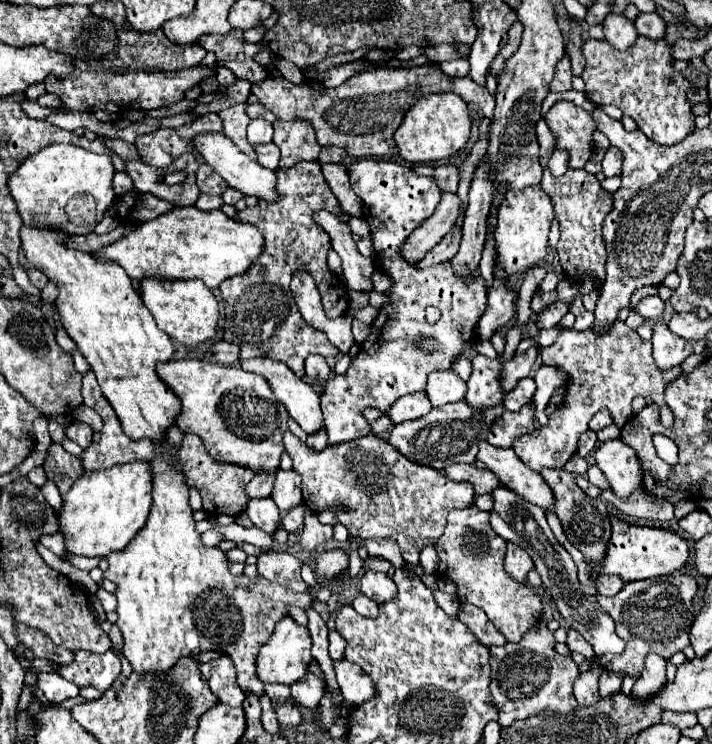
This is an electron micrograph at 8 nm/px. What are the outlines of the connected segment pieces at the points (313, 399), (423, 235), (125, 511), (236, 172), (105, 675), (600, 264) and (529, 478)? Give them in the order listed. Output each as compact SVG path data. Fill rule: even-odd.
M256 357L256 359L246 359L246 361L240 361L240 367L244 371L252 371L252 373L260 373L268 379L276 399L288 409L290 417L302 427L302 431L306 435L312 435L316 431L320 431L324 427L324 417L322 417L322 409L320 409L320 395L308 385L304 383L298 375L290 373L290 369L280 363L280 361L274 361L274 359L268 359L268 357Z
M444 193L434 215L408 237L402 255L408 261L420 261L454 227L460 213L460 197L456 193Z
M144 461L114 465L112 469L106 471L84 473L80 479L74 481L70 491L62 495L62 507L56 513L56 517L60 519L58 531L64 535L66 551L82 557L106 557L112 551L122 551L130 543L130 539L140 531L140 527L144 527L150 513L150 503L152 503L152 475L150 465Z
M204 133L198 135L194 139L194 145L198 149L198 153L204 157L204 161L232 187L238 189L242 195L246 197L256 197L262 201L276 201L278 199L278 191L276 191L276 171L262 167L256 161L250 161L224 133Z
M80 651L76 653L76 659L70 665L64 665L58 669L58 675L72 681L78 687L96 687L100 693L104 689L110 689L112 681L120 675L120 659L108 651L108 653L88 653Z
M544 119L536 123L536 137L540 143L540 163L544 167L540 187L544 189L544 193L548 193L548 197L554 205L556 217L560 219L560 241L558 241L556 251L560 257L562 275L564 275L564 279L568 279L572 283L580 283L584 271L592 271L594 277L602 283L604 281L604 263L606 263L602 223L604 223L604 217L612 211L612 197L608 193L604 193L604 189L600 187L600 181L594 175L590 175L588 171L568 171L562 177L552 177L546 171L546 163L554 151L554 137Z
M488 441L480 443L478 457L490 471L496 473L502 485L522 495L532 505L554 513L554 493L544 481L544 477L528 469L512 449L500 449Z

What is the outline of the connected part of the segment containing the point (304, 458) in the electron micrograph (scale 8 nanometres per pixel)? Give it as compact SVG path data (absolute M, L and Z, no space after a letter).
M288 431L284 433L284 447L294 461L294 471L302 477L304 503L312 507L314 513L336 509L340 505L350 507L350 511L336 509L338 521L350 535L362 539L396 539L404 561L412 567L418 565L420 551L426 545L436 545L444 533L448 513L474 503L472 485L466 481L450 481L442 471L408 461L392 449L388 441L372 433L356 441L326 447L322 453L314 453Z

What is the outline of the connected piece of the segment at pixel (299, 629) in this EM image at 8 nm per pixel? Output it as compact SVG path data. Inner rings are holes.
M286 617L276 625L272 637L262 645L258 659L256 659L256 675L262 683L282 683L282 685L292 685L300 681L306 675L308 661L312 661L312 637L306 627L298 625L292 617Z

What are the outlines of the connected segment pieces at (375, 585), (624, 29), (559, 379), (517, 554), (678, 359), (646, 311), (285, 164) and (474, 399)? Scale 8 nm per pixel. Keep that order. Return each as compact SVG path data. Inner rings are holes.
M366 571L360 579L362 583L362 593L372 599L374 603L382 605L384 601L392 601L396 597L396 585L394 581L384 575L384 573L374 573L374 571Z
M610 13L610 15L604 19L604 37L606 37L606 41L608 41L614 49L626 51L628 47L634 45L636 37L638 37L638 31L636 31L634 23L628 21L624 15Z
M542 365L536 373L534 373L534 383L536 383L536 391L530 399L530 403L534 403L536 409L536 423L544 425L548 421L548 415L544 413L544 407L548 405L552 393L556 393L556 389L560 389L566 383L566 373L558 367L548 367Z
M508 543L504 567L506 567L506 571L508 571L510 577L514 577L516 581L522 581L522 583L524 583L524 581L526 581L526 573L528 573L534 565L532 565L530 555L528 555L524 549L520 549L518 545Z
M664 323L654 325L652 345L654 345L654 361L660 369L680 365L688 355L692 355L692 345L684 337L672 333Z
M650 295L644 297L636 309L644 319L658 319L664 311L664 301L658 295Z
M276 121L274 143L282 151L280 169L290 169L300 161L316 161L320 153L320 145L308 121Z
M476 355L472 359L474 371L468 381L468 391L464 399L474 409L492 409L502 403L504 391L500 387L500 359L488 359L484 355Z

